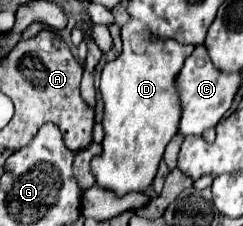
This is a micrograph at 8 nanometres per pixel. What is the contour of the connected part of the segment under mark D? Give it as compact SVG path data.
M130 19L122 27L122 53L102 69L100 95L104 101L104 139L102 153L92 157L90 169L96 185L122 197L130 191L146 191L158 171L158 163L166 145L178 131L180 103L174 89L174 79L182 69L194 45L182 45L174 39L150 39L148 27Z

